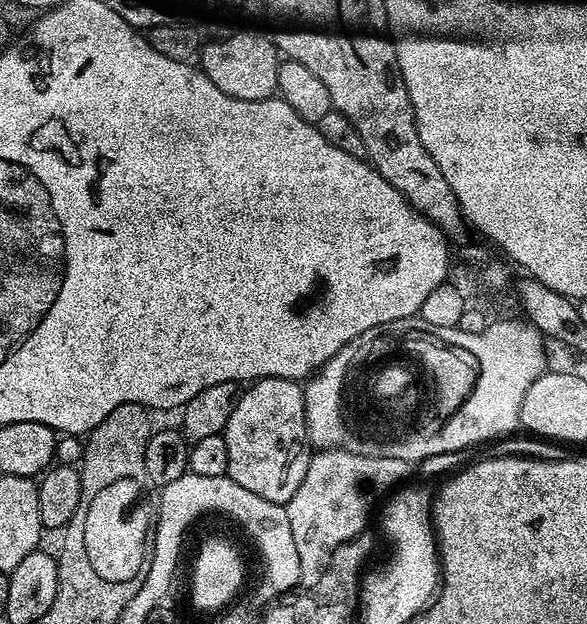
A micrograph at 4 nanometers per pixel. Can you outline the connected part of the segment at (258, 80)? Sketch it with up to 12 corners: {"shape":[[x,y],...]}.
{"shape":[[236,32],[202,47],[201,69],[237,100],[276,97],[270,37]]}

